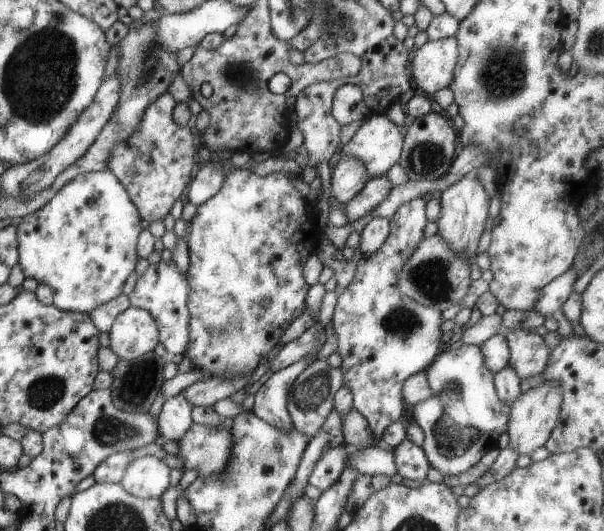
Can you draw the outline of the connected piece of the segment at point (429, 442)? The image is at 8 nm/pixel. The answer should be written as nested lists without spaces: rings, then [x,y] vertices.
[[[463,344],[459,349],[439,353],[426,372],[433,397],[413,407],[415,421],[425,434],[423,451],[431,467],[438,471],[465,472],[487,451],[498,448],[499,435],[508,432],[512,405],[499,399],[494,373],[486,366],[477,345]]]

